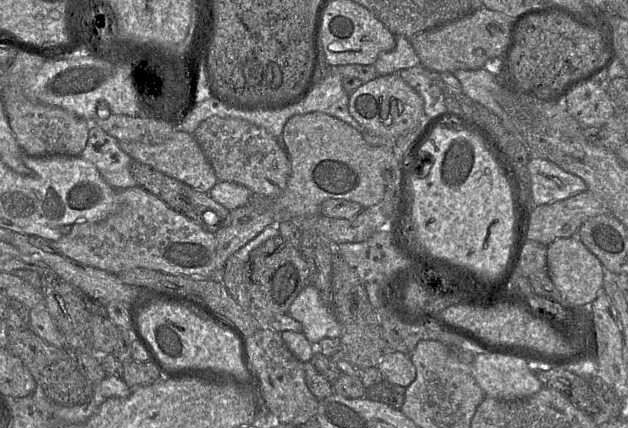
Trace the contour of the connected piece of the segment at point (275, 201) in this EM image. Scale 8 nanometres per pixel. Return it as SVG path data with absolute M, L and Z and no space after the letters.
M323 112L292 116L278 140L291 163L286 189L278 197L253 195L245 206L230 211L215 233L217 277L212 279L222 282L222 271L228 258L266 227L291 218L319 214L322 203L327 199L350 200L364 209L379 204L386 190L385 171L399 168L400 162L394 155L392 142L371 146L351 125Z

